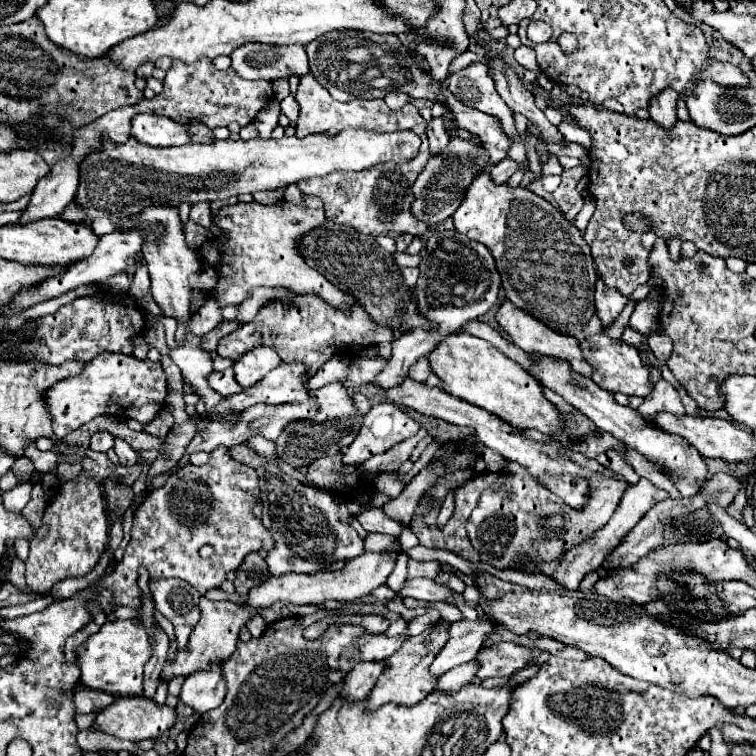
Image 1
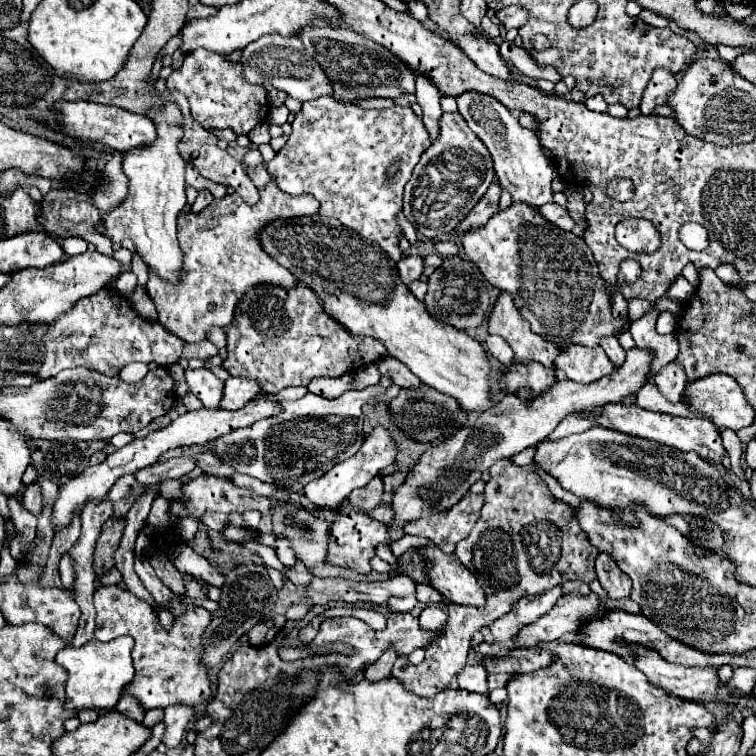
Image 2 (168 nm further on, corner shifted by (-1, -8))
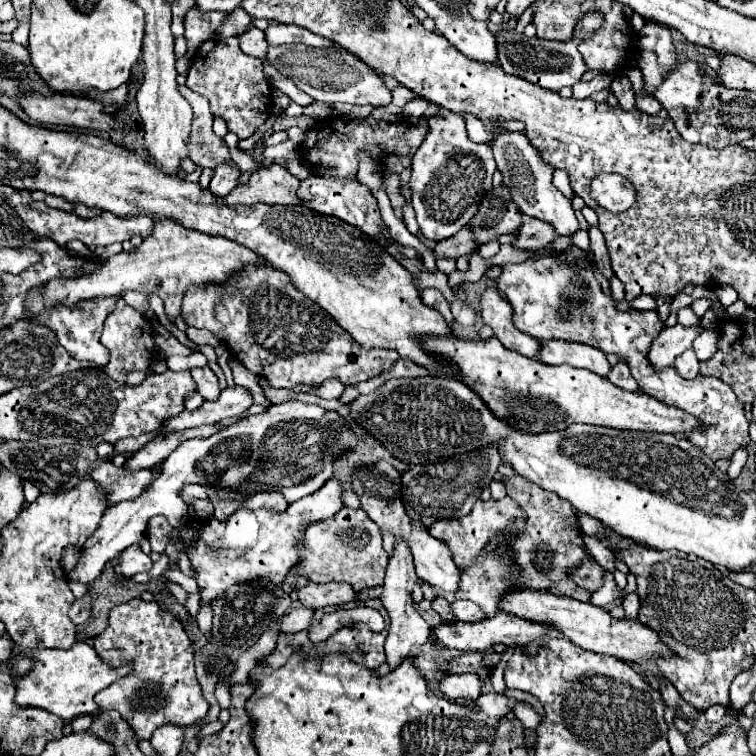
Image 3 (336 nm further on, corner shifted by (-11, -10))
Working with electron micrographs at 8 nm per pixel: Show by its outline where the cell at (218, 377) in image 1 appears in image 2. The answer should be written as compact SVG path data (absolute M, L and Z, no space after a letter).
M185 369L185 379L193 395L197 395L207 409L217 409L223 397L223 381L219 381L209 369Z

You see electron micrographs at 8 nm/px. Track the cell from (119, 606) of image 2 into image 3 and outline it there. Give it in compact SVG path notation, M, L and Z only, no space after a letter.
M131 599L115 605L109 613L107 629L93 639L95 651L103 661L119 665L133 661L135 669L131 675L119 679L111 687L99 691L95 701L101 709L115 709L137 733L137 739L149 739L163 723L191 725L203 719L209 711L193 665L193 643L189 641L181 621L163 611L155 601Z

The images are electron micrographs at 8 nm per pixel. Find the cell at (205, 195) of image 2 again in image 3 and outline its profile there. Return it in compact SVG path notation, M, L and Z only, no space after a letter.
M219 165L215 169L215 175L209 183L209 193L215 197L225 197L229 191L233 191L237 187L237 177L241 175L241 171L237 167L229 167L229 165Z

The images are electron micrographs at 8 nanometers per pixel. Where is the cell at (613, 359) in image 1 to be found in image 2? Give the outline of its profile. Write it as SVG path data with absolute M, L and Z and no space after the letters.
M567 345L557 355L555 367L577 383L593 383L605 375L611 375L615 367L601 347Z

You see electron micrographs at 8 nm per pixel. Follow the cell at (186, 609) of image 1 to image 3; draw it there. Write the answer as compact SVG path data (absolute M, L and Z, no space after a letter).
M131 545L127 551L123 551L123 553L117 557L115 571L117 571L119 575L133 577L137 571L151 571L151 567L153 567L151 557L145 555L139 545Z

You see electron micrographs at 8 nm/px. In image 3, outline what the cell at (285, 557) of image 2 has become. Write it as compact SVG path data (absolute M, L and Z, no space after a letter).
M329 479L319 491L315 491L311 495L305 495L303 499L299 499L295 503L289 503L289 507L283 515L271 515L269 511L263 511L263 509L251 511L247 507L241 507L227 521L217 521L215 517L211 517L209 521L203 521L201 527L199 527L199 539L187 551L187 557L191 559L195 571L199 573L197 583L201 587L201 601L209 603L211 599L223 595L223 591L227 591L233 583L251 581L251 579L259 579L259 577L271 579L275 585L281 585L287 571L295 563L299 563L299 549L303 545L303 535L305 535L307 525L335 515L341 507L345 507L345 503L343 503L343 485L337 479Z

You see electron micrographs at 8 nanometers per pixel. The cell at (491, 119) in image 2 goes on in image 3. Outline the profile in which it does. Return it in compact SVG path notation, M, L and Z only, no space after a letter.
M491 121L491 123L493 123L493 131L491 131L493 139L489 143L497 161L497 169L503 175L503 185L509 189L513 203L519 207L521 213L555 225L555 231L559 231L559 235L573 235L579 229L579 221L575 217L575 209L571 207L571 199L567 199L553 185L555 167L551 167L551 163L547 163L541 157L539 149L529 141L525 133L503 129L499 127L499 121Z

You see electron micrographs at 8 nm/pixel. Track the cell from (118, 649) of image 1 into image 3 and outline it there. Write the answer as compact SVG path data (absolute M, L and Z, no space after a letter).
M81 641L71 649L37 649L31 651L23 647L13 647L11 655L31 655L37 659L33 671L17 679L17 697L15 701L19 705L33 705L41 707L63 721L71 721L79 715L97 715L99 705L95 703L95 695L109 687L111 683L119 681L123 675L129 675L133 671L133 663L125 663L121 667L113 667L105 663L93 649L93 645Z

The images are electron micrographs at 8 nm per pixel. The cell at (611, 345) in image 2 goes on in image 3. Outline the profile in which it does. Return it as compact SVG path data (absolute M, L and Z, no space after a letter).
M623 361L613 367L613 371L611 371L611 375L609 375L607 379L609 379L613 385L625 389L625 391L637 391L637 389L639 389L639 387L637 387L637 381L633 379L633 375L631 375L631 371L629 371L629 365L623 363Z

